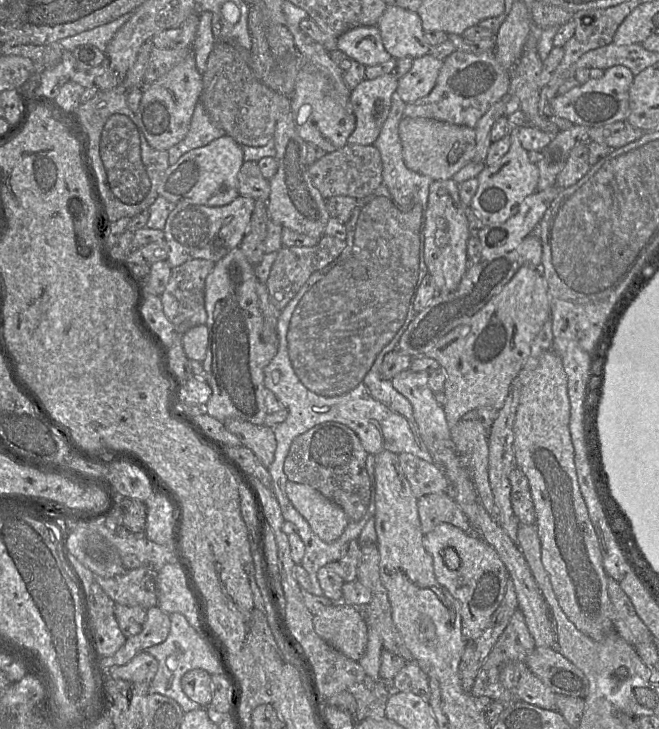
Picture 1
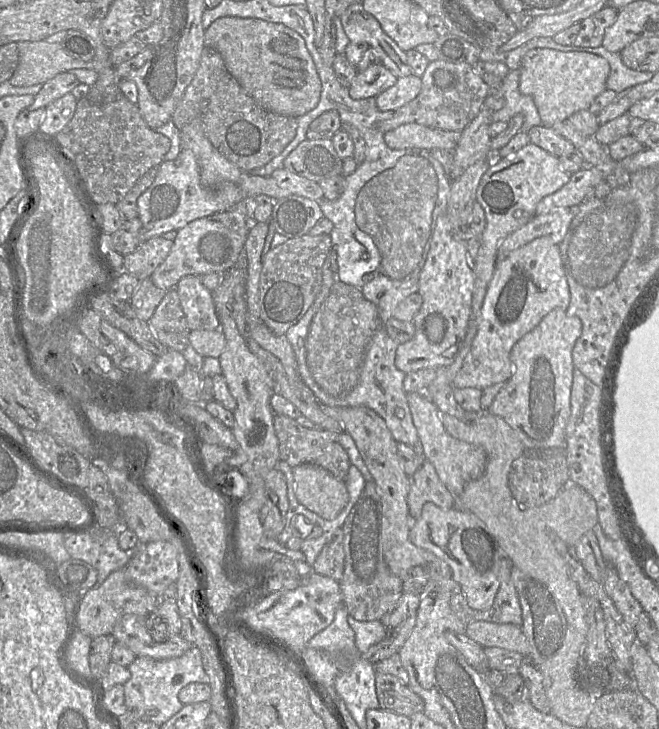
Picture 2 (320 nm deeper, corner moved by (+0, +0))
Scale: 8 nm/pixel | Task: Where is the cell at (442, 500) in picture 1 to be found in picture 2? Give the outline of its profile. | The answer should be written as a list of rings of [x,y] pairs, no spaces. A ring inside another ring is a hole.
[[[420,452],[419,466],[410,477],[408,506],[411,517],[420,518],[427,502],[443,509],[457,507],[456,497],[441,482],[434,465]]]

